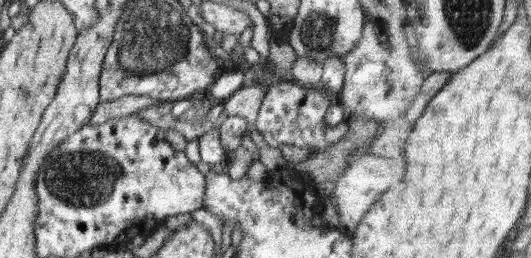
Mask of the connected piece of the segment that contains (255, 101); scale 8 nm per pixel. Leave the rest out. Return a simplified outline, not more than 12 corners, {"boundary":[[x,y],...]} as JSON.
{"boundary":[[254,82],[224,103],[223,118],[246,119],[246,132],[257,121],[265,88]]}

